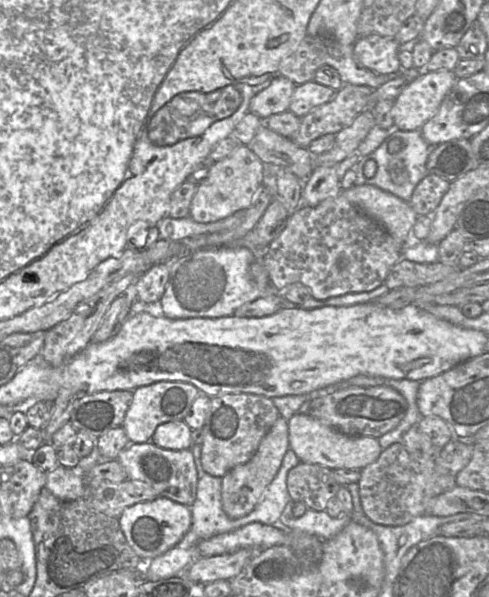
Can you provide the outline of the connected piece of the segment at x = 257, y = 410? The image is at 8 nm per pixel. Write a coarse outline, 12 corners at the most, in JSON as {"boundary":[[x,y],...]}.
{"boundary":[[211,398],[203,470],[248,462],[280,416],[272,398]]}

